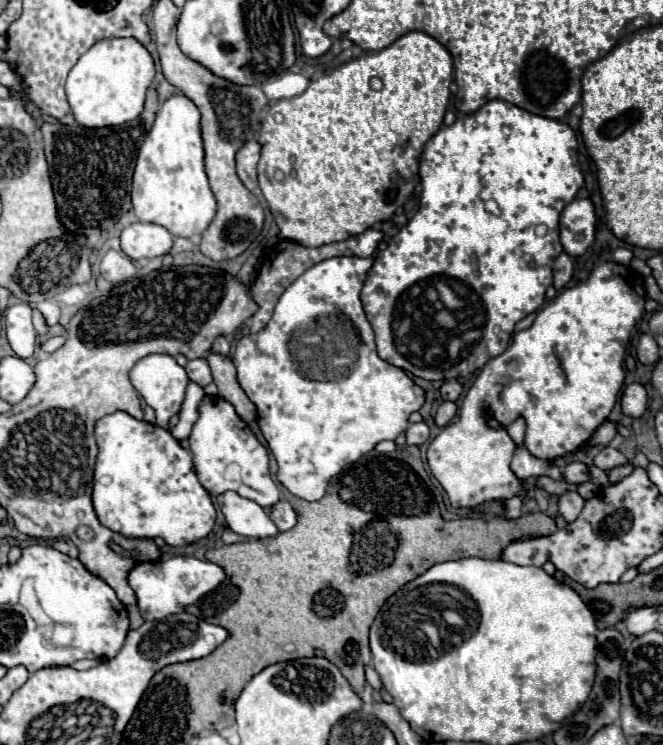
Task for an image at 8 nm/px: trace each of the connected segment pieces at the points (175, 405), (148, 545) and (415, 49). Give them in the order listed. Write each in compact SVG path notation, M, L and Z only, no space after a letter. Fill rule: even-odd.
M148 354L134 364L130 380L134 388L140 392L140 396L146 400L146 404L156 410L156 426L168 428L170 418L180 410L184 402L184 390L188 384L186 370L170 354Z
M114 534L114 542L128 550L128 552L134 552L134 558L138 562L146 562L146 560L160 560L162 558L162 550L154 544L154 540L128 540L120 534Z
M414 30L414 32L400 36L392 46L388 46L380 52L368 52L360 58L352 58L352 60L340 64L338 68L334 68L330 74L324 74L318 80L312 80L310 86L300 96L284 98L284 100L278 100L276 104L272 104L268 108L266 118L262 120L262 130L260 130L260 138L258 138L260 148L262 148L260 162L258 162L258 184L260 184L260 190L266 198L266 202L270 202L268 206L270 206L270 212L280 228L280 238L294 240L304 246L324 246L324 244L346 240L348 236L362 234L376 222L388 220L396 212L396 208L400 208L408 200L408 196L414 192L414 188L418 184L418 160L420 160L422 148L428 142L428 138L432 138L432 134L436 134L436 130L440 130L440 126L442 126L444 112L446 112L448 98L450 98L450 82L452 82L452 56L448 54L448 50L436 38L428 36L426 32ZM276 170L280 170L284 174L282 180L274 178Z

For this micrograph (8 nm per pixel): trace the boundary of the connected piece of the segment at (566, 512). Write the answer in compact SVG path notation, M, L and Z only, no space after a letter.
M568 490L558 496L558 512L566 522L572 522L582 508L584 508L584 498L578 492Z

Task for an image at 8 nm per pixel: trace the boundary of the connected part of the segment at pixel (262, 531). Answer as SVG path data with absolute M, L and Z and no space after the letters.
M224 492L216 500L226 518L228 528L234 530L236 534L256 540L278 534L278 528L274 526L270 516L256 502L242 498L236 492Z

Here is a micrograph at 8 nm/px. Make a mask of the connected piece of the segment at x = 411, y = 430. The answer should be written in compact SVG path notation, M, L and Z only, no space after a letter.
M426 422L410 424L408 430L406 430L406 442L408 442L408 444L420 446L420 444L424 444L424 442L428 440L428 436L430 436L430 428L428 428Z

